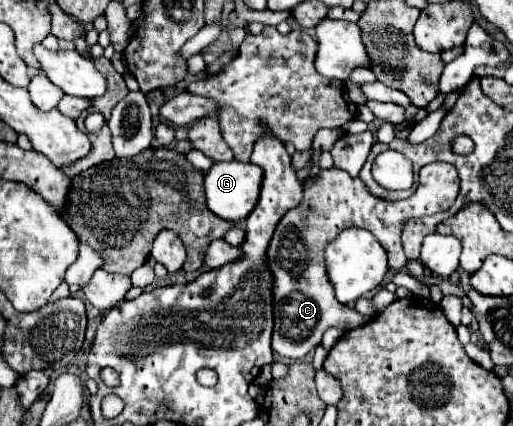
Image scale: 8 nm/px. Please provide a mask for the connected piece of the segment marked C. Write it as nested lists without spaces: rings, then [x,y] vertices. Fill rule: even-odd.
[[[446,162],[422,167],[419,183],[410,198],[400,202],[384,202],[372,196],[360,178],[352,178],[350,174],[344,174],[344,170],[336,170],[334,166],[320,170],[314,180],[304,180],[304,198],[300,200],[300,206],[294,206],[292,210],[288,210],[288,214],[284,214],[268,248],[268,266],[274,274],[274,352],[290,360],[300,360],[322,342],[322,336],[328,328],[342,328],[346,332],[350,328],[364,326],[396,300],[392,292],[378,292],[372,298],[372,316],[364,316],[356,312],[356,308],[352,310],[350,306],[336,302],[332,284],[326,276],[324,246],[334,240],[346,226],[372,228],[372,234],[386,248],[389,268],[401,269],[407,263],[400,244],[402,222],[408,216],[444,212],[454,204],[458,194],[456,168]]]

